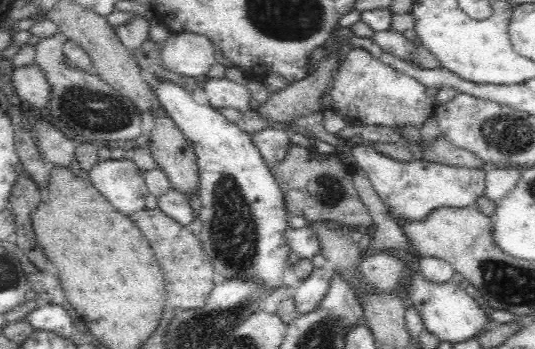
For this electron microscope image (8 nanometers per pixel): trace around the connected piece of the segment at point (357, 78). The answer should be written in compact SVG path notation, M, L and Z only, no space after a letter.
M354 48L347 53L345 60L339 64L332 79L334 80L333 89L329 92L331 100L333 100L332 111L343 118L346 126L367 124L367 126L393 126L399 129L401 126L412 125L413 128L420 129L427 118L434 116L435 108L440 106L436 96L427 96L426 87L419 79L379 62L363 48Z

